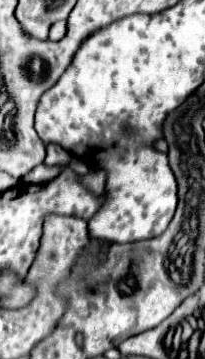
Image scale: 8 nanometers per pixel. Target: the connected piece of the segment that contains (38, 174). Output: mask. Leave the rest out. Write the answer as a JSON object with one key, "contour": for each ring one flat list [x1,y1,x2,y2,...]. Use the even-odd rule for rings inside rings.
{"contour":[[41,163,41,165,35,167,33,173,27,173,21,181,25,181,25,183,49,183,51,179,55,179,61,173,61,169,63,169,63,165,59,165,59,167,45,167,45,163]]}

